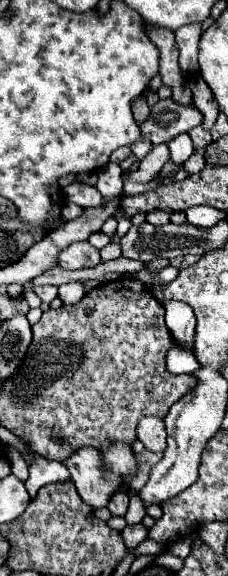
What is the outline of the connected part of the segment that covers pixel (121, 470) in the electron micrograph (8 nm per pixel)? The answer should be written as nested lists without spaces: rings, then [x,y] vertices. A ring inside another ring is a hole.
[[[117,443],[117,445],[109,447],[107,451],[101,451],[101,453],[103,453],[107,469],[117,473],[119,477],[125,477],[125,475],[135,471],[135,457],[133,457],[133,451],[127,445]]]

